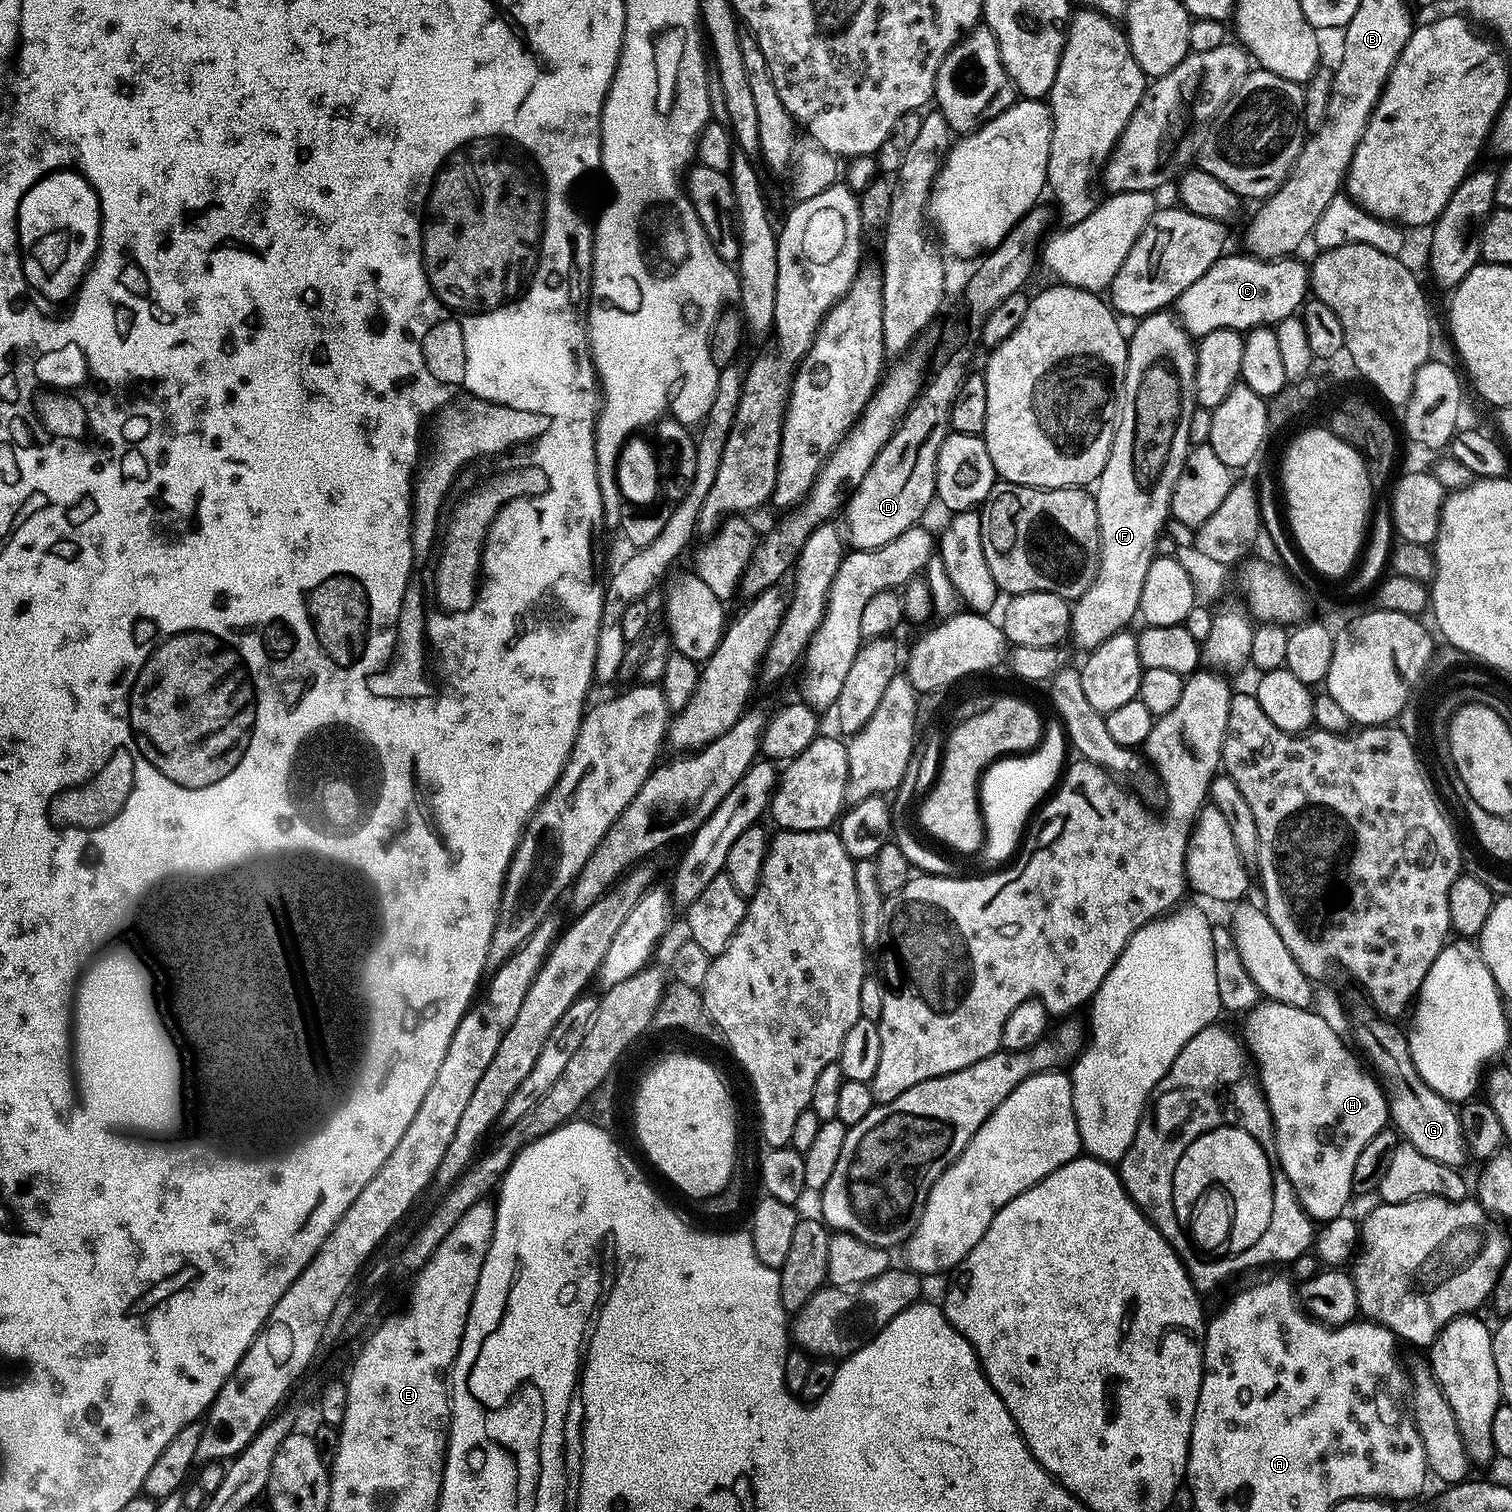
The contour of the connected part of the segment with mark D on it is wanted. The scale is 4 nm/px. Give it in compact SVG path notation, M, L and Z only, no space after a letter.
M948 336L944 340L948 348L956 348L953 352L948 352L936 364L936 369L930 372L926 383L920 390L920 395L912 403L912 409L904 416L903 423L897 428L896 433L888 440L886 446L878 454L866 474L862 478L860 485L849 495L846 505L848 512L848 528L846 536L853 549L862 552L873 552L875 548L886 546L894 542L906 530L917 527L924 516L924 511L936 500L936 467L938 466L938 456L942 450L942 444L948 437L950 425L952 423L952 407L954 406L960 388L964 385L964 380L970 375L968 369L968 359L972 352L966 345L960 344L956 336Z

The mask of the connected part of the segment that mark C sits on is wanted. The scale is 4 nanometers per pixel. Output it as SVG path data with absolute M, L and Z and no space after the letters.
M1225 254L1177 298L1174 305L1175 315L1180 325L1188 331L1189 336L1199 338L1210 334L1214 330L1233 328L1235 332L1244 334L1253 328L1275 326L1280 324L1287 316L1297 315L1305 303L1310 292L1310 268L1307 263L1296 260L1300 258L1285 258L1283 260L1259 260L1257 256L1243 254L1244 256L1231 256Z

